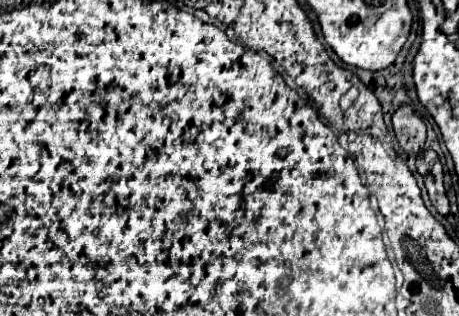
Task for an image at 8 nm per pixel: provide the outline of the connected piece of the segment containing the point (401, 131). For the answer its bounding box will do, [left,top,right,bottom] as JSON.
[392,106,426,154]

